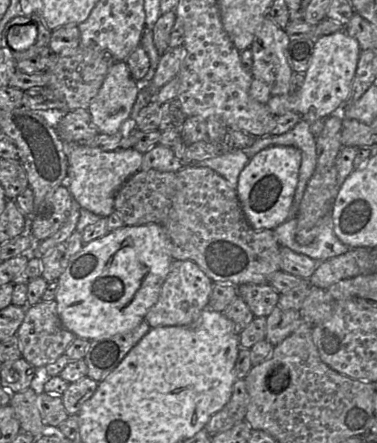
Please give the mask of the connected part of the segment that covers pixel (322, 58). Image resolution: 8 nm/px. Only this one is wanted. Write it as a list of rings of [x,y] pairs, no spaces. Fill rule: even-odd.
[[[344,29],[317,38],[314,41],[311,62],[304,73],[302,85],[294,93],[271,96],[266,103],[269,112],[273,116],[295,112],[306,121],[324,120],[332,114],[339,114],[351,91],[360,50],[358,41],[348,35]]]

